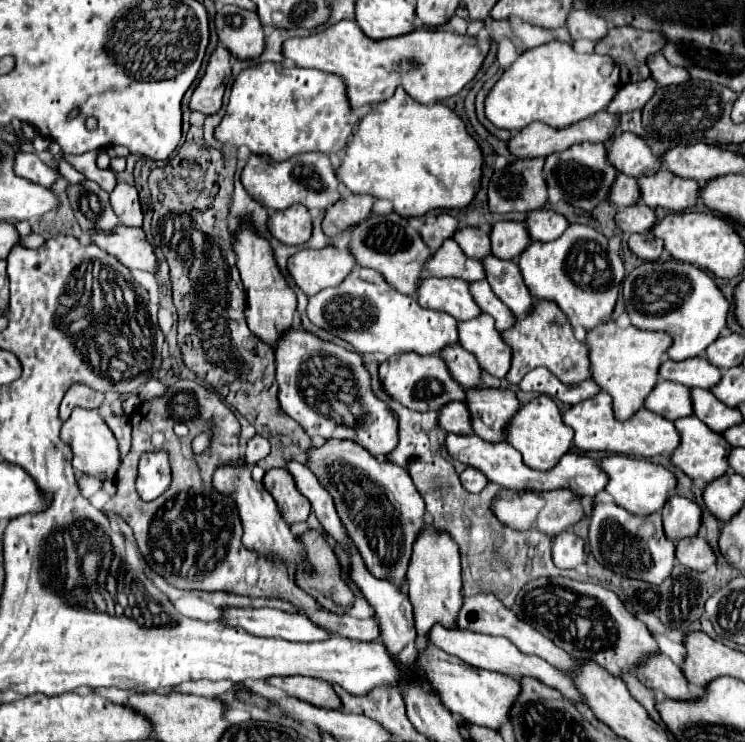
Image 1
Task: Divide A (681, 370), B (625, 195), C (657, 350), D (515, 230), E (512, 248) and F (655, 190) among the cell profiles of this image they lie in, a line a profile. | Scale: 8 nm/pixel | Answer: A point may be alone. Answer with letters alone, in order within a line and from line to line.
A
B
C
D E
F

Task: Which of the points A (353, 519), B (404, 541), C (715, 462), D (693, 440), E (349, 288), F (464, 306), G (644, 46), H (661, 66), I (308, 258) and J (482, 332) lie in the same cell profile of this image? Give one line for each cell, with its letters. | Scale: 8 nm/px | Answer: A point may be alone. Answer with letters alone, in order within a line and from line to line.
A B
C D
E
F
G
H
I
J

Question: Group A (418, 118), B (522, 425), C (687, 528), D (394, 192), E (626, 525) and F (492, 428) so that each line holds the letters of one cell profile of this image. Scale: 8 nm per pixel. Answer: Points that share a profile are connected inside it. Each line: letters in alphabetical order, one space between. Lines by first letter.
A D
B
C
E
F

